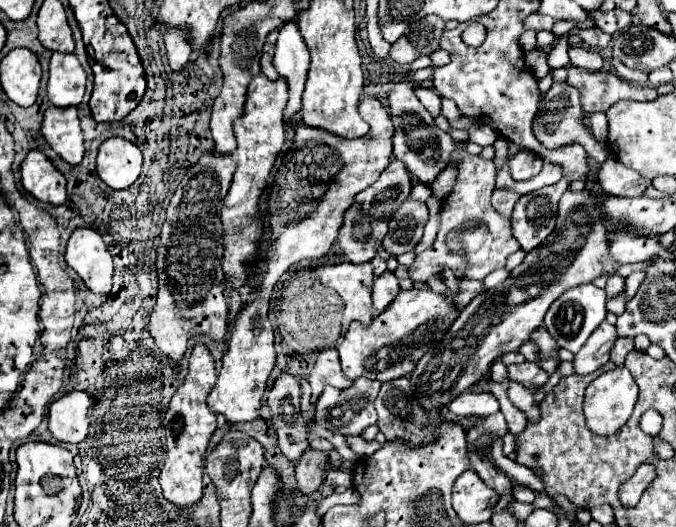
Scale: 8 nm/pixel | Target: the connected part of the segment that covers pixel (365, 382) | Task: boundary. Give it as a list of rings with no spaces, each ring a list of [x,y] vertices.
[[[365,377],[355,379],[353,385],[347,387],[347,389],[327,387],[327,389],[319,395],[319,399],[317,399],[317,403],[315,403],[315,407],[319,407],[317,417],[323,419],[321,423],[323,423],[327,429],[337,431],[337,433],[341,433],[343,437],[359,437],[365,427],[377,423],[377,413],[375,413],[373,401],[375,401],[375,397],[377,397],[377,393],[379,393],[379,387],[381,387],[379,381],[365,379]]]

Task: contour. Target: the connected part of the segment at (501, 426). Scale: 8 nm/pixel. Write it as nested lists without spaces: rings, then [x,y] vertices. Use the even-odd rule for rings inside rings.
[[[499,411],[499,413],[486,417],[483,423],[477,423],[475,427],[471,427],[471,429],[467,431],[467,443],[473,445],[475,439],[479,439],[484,433],[489,434],[492,438],[493,435],[501,435],[501,437],[503,437],[505,431],[507,431],[507,423],[505,423],[503,413]]]

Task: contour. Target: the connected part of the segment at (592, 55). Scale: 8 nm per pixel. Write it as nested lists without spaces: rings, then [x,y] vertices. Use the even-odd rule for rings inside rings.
[[[571,47],[569,49],[569,59],[575,67],[581,69],[589,69],[589,71],[597,71],[603,67],[603,59],[597,51],[587,51],[583,47]]]

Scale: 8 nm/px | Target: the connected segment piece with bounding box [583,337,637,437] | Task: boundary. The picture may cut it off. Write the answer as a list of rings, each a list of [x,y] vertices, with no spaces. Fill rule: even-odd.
[[[619,337],[615,347],[611,349],[611,361],[615,363],[615,369],[599,375],[586,388],[585,398],[583,399],[583,413],[585,413],[585,421],[587,421],[589,431],[595,433],[595,435],[601,435],[601,437],[615,435],[633,413],[633,407],[637,403],[637,385],[635,385],[631,373],[623,365],[625,355],[629,351],[633,351],[633,339],[631,337],[625,337],[625,339]]]

